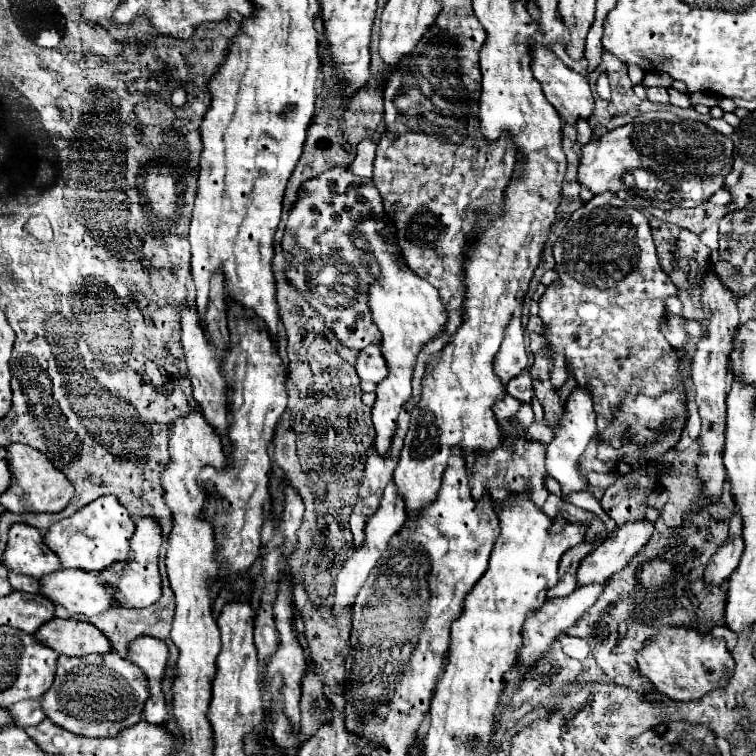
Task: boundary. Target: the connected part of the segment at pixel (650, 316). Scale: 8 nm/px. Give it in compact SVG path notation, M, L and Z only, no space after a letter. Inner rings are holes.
M613 191L595 195L569 217L565 229L555 241L553 255L557 261L555 271L559 275L559 285L551 285L539 301L539 317L543 321L543 339L547 341L547 351L545 355L537 355L533 361L533 391L545 409L545 421L551 427L561 427L565 417L565 401L561 401L561 389L553 387L551 383L551 367L555 363L555 353L563 353L565 367L571 371L575 383L591 391L595 401L597 431L604 436L605 422L609 424L615 419L613 413L617 413L619 405L623 403L627 387L643 377L649 361L661 359L675 351L661 333L659 325L665 315L665 299L677 297L679 287L659 265L647 217L627 201L621 201Z

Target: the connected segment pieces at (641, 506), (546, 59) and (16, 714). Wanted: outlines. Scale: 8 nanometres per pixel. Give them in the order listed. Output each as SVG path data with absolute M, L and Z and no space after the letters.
M629 471L619 477L601 497L603 511L617 523L617 527L629 521L641 521L647 509L647 497L655 487L655 479L641 471Z
M533 45L529 47L529 55L531 59L531 71L535 75L535 79L543 85L543 93L547 97L547 101L559 111L559 115L567 121L575 125L577 117L589 117L593 113L593 93L591 87L587 83L587 79L579 73L575 73L573 69L569 69L559 55L555 55L551 49L545 49L543 45Z
M29 699L29 701L19 701L17 705L9 707L11 717L15 719L15 725L19 727L29 727L29 725L37 725L41 723L47 715L41 709L41 701L39 699Z

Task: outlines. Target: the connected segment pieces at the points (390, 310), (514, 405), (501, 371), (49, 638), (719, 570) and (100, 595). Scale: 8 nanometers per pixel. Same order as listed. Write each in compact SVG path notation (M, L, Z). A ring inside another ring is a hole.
M379 219L361 223L359 231L355 235L355 243L357 243L359 249L365 249L369 253L369 259L373 255L377 259L379 267L381 267L381 275L369 287L369 307L371 307L371 313L373 313L373 321L377 323L379 331L383 333L381 351L385 353L385 359L389 361L389 377L377 385L377 401L373 405L373 425L375 425L375 433L377 433L375 451L381 457L385 457L389 453L389 449L391 449L393 433L397 431L397 421L395 419L397 419L401 407L405 405L405 401L411 397L411 379L413 379L413 371L415 371L415 365L417 365L417 355L431 339L435 339L439 333L443 333L443 329L449 323L449 315L445 313L445 305L441 303L439 293L437 293L437 289L433 285L429 285L427 281L421 281L407 265L397 265L393 261L393 255L397 255L399 249L397 249L397 245L387 245L383 241L383 237L379 235L379 229L381 229L381 221Z
M507 395L505 401L497 401L497 405L493 405L493 411L495 411L497 421L505 421L505 419L513 417L513 415L519 411L521 405L523 405L523 403L521 403L519 399L511 397L511 395Z
M513 317L513 323L509 323L509 329L505 331L505 341L501 343L501 349L497 353L495 369L501 381L505 385L519 377L527 369L527 351L525 351L525 335L523 335L523 325L519 317Z
M59 619L47 621L37 633L37 641L49 645L57 653L69 657L83 657L89 653L111 653L111 641L91 623L77 621L77 619Z
M729 537L727 543L723 545L723 549L717 549L717 553L711 557L705 573L703 573L703 581L709 587L725 587L729 575L737 569L739 559L743 553L743 539L741 537Z
M59 569L49 577L41 577L41 593L53 603L63 605L69 613L85 617L99 615L117 605L97 573L83 569Z

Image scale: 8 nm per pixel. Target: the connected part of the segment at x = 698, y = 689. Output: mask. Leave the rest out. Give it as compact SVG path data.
M663 627L655 637L645 643L645 649L637 655L639 671L649 679L659 693L673 701L695 701L721 685L727 685L735 661L727 649L725 639L713 635L699 635L689 629Z

